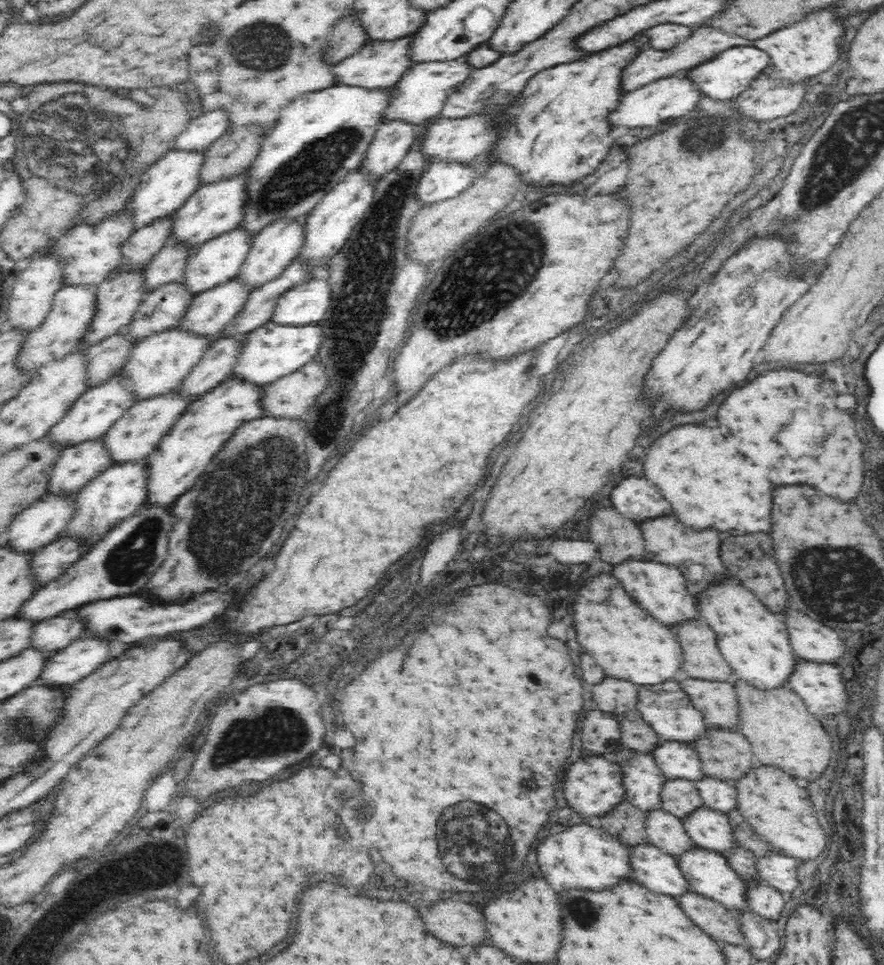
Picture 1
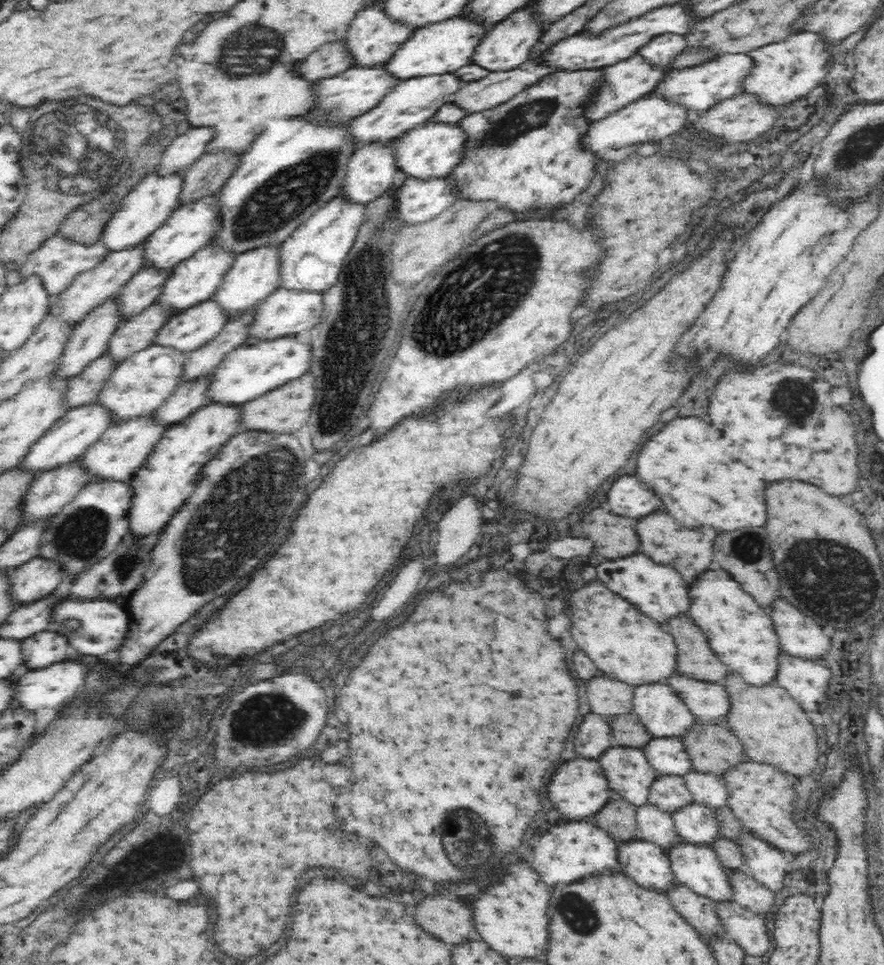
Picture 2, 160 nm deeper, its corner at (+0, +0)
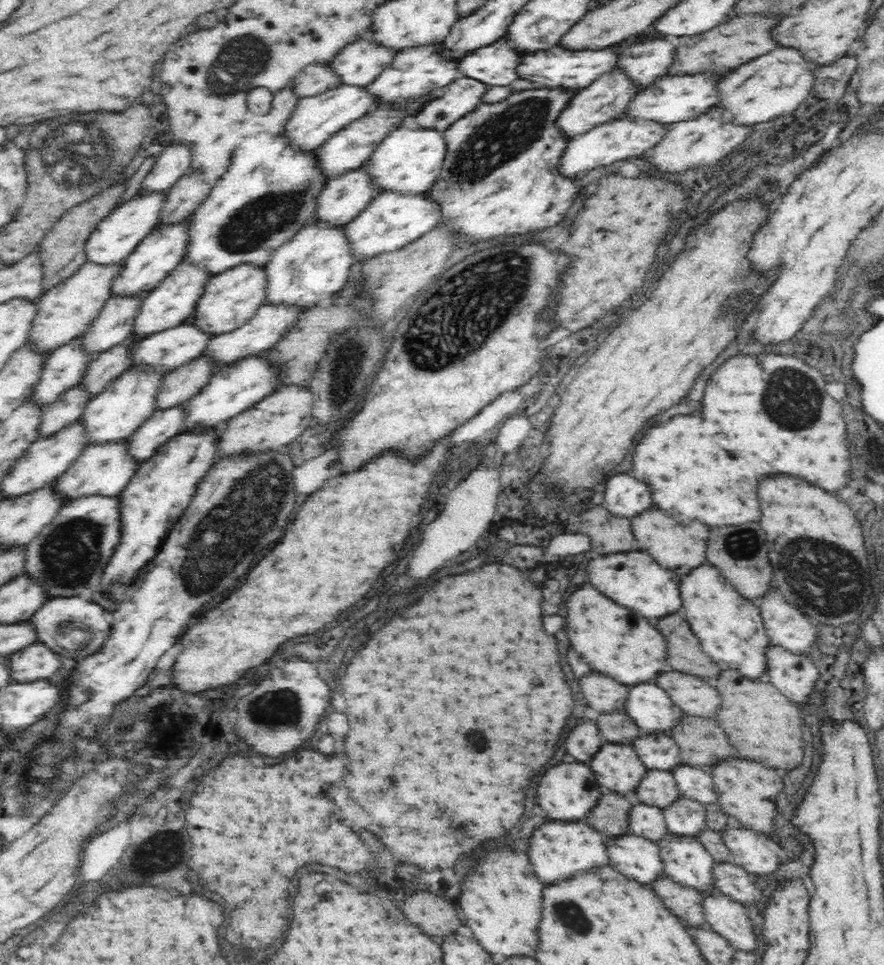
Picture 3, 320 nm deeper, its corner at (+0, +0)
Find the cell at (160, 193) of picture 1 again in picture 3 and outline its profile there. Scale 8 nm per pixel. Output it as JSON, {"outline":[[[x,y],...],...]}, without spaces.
{"outline":[[[166,189],[150,191],[148,194],[138,194],[128,202],[114,208],[112,212],[90,234],[86,242],[88,260],[100,264],[124,261],[134,252],[136,246],[142,242],[156,227],[160,225],[162,209],[165,208],[169,192]]]}

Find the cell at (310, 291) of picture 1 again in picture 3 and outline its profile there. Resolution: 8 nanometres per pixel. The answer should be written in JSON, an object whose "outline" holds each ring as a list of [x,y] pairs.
{"outline":[[[272,301],[261,304],[256,312],[242,325],[227,333],[216,334],[208,346],[206,346],[206,355],[214,357],[217,368],[224,366],[233,360],[247,357],[250,353],[267,352],[270,348],[275,347],[282,336],[296,326],[300,314],[304,314],[310,306],[296,305],[296,303],[272,303]]]}

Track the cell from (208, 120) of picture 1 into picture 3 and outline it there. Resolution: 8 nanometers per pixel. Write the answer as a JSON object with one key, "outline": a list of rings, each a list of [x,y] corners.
{"outline":[[[171,144],[158,156],[152,170],[144,178],[139,194],[158,189],[168,190],[186,175],[193,162],[193,150],[187,144]]]}

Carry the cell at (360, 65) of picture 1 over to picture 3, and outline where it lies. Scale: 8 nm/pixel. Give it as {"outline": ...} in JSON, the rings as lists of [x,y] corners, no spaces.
{"outline":[[[340,83],[334,88],[327,88],[315,95],[302,97],[283,131],[295,146],[318,150],[336,132],[341,132],[351,122],[362,118],[374,109],[377,103],[376,95],[368,91],[368,86]]]}

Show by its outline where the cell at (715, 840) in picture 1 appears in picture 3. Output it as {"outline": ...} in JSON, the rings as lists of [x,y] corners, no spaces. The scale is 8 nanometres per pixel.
{"outline":[[[681,797],[662,812],[672,834],[696,838],[706,829],[706,808],[688,797]]]}

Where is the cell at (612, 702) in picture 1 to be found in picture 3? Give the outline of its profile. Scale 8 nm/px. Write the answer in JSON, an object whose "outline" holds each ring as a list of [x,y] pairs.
{"outline":[[[590,674],[582,678],[580,686],[588,706],[592,706],[596,712],[614,712],[618,708],[624,708],[632,690],[632,686],[624,686],[602,674]]]}

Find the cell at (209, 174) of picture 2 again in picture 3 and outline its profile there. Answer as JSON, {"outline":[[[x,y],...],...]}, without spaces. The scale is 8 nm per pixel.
{"outline":[[[190,169],[168,189],[168,202],[162,209],[160,225],[190,217],[208,198],[213,184],[206,182],[203,172]]]}

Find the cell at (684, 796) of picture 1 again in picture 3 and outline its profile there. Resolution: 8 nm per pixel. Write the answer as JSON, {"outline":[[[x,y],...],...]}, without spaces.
{"outline":[[[650,770],[646,780],[642,780],[642,788],[638,788],[638,796],[632,796],[632,799],[664,809],[681,797],[678,784],[670,772]]]}

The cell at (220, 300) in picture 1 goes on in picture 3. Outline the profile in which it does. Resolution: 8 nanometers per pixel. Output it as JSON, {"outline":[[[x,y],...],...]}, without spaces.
{"outline":[[[192,317],[132,344],[134,365],[154,365],[170,372],[200,356],[215,336],[212,331],[200,329],[194,321]]]}

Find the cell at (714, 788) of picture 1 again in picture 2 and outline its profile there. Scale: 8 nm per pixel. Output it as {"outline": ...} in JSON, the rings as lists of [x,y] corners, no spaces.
{"outline":[[[692,772],[690,776],[684,778],[686,786],[694,795],[694,800],[698,804],[708,804],[710,808],[722,808],[728,802],[730,792],[724,786],[724,780],[712,774],[700,774]]]}

